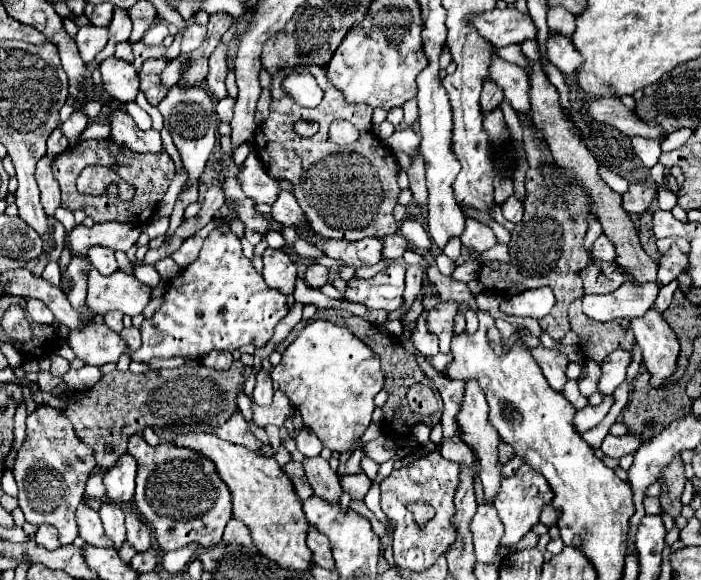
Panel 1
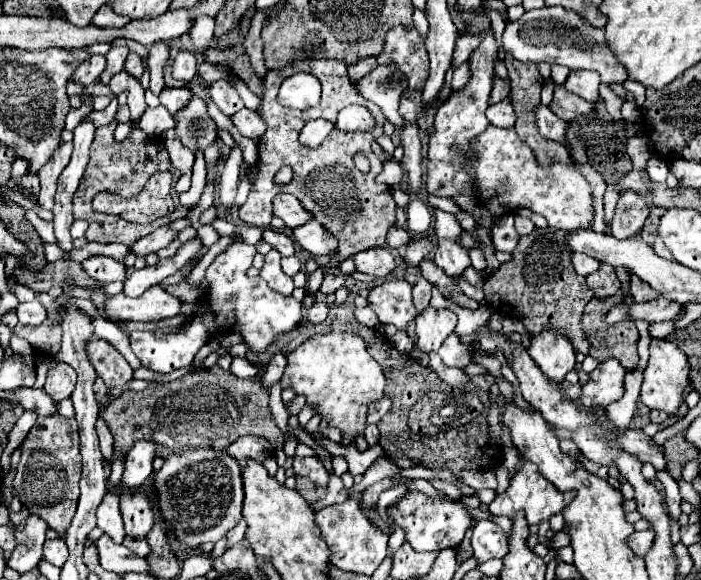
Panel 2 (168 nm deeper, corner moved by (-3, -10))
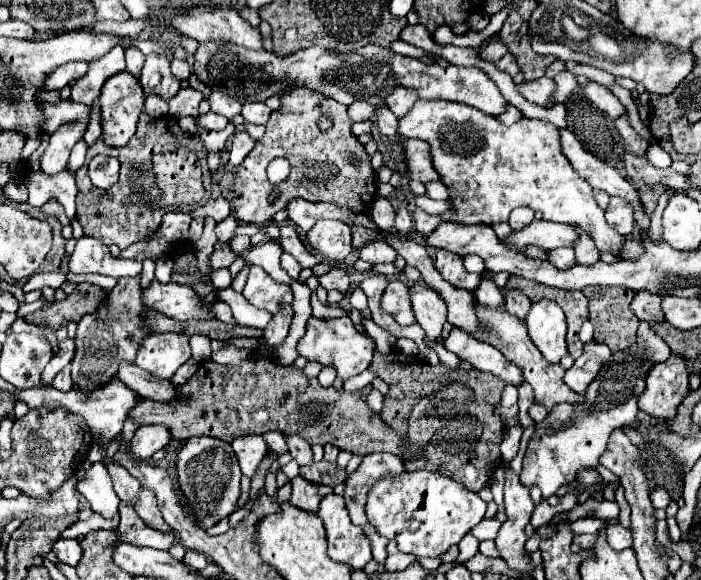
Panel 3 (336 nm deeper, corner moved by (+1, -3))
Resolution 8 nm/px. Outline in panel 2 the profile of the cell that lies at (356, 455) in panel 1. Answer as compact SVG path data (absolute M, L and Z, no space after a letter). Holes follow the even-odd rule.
M331 476L331 486L327 488L327 496L325 496L323 500L315 502L311 508L317 512L317 510L321 510L321 508L325 508L325 506L329 506L329 504L341 504L345 498L347 498L347 490L345 490L341 478Z

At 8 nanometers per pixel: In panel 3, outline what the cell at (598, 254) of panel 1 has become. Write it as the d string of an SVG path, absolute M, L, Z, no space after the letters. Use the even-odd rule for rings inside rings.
M572 247L553 249L549 255L549 263L553 263L559 269L571 269L576 264L574 249Z

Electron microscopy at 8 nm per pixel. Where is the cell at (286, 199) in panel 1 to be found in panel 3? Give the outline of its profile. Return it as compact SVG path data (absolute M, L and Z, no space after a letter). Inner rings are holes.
M319 221L307 231L307 243L329 261L343 261L351 251L351 229L341 221Z

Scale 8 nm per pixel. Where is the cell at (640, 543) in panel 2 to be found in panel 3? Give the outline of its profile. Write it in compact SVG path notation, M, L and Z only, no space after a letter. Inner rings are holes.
M611 523L611 527L607 527L607 541L611 543L611 547L621 551L633 545L633 535L621 523Z

